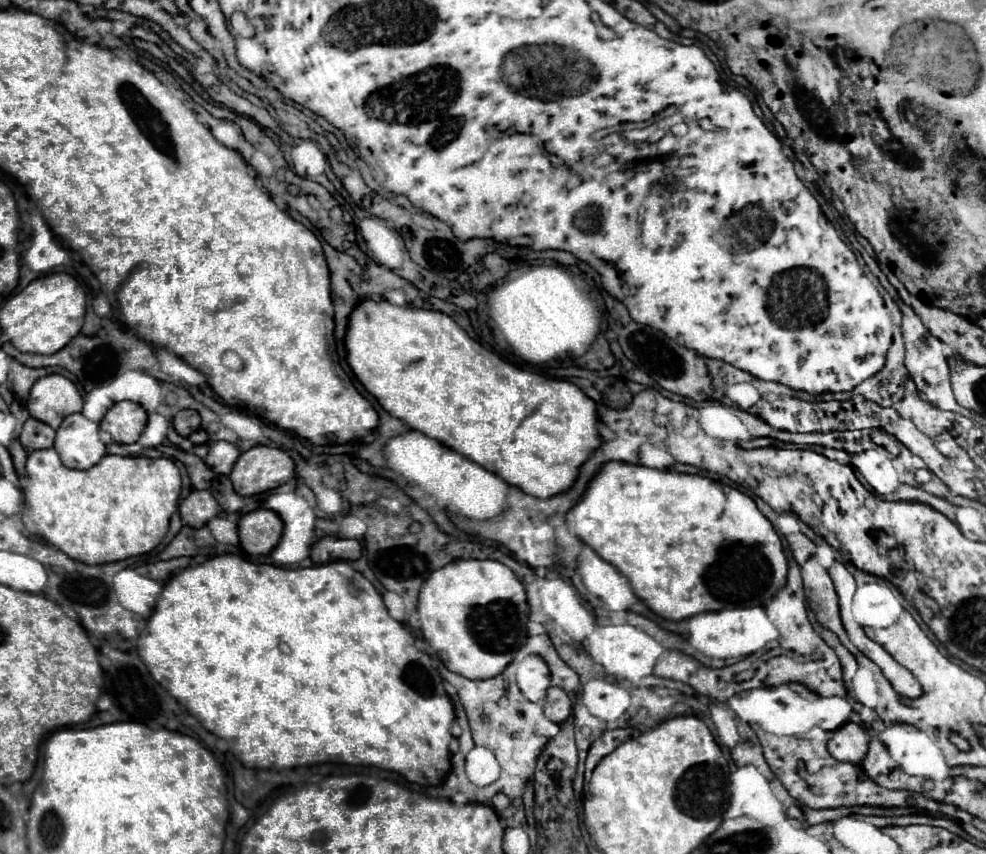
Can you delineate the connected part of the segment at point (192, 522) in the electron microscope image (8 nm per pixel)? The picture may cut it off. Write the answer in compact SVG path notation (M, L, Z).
M194 490L180 502L182 522L190 528L202 528L218 514L220 506L208 490Z

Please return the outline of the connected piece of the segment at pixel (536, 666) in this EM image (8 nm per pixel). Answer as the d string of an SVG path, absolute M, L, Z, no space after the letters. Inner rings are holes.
M526 656L516 672L518 688L530 702L542 702L550 688L550 670L540 656Z

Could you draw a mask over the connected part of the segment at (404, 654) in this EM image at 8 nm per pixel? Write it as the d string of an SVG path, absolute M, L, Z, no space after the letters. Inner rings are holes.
M222 554L222 556L214 556L210 560L206 560L204 564L198 564L198 566L188 566L176 574L172 574L168 578L168 582L164 584L162 592L158 594L156 598L156 606L154 606L154 612L152 616L148 618L148 624L144 628L144 632L140 634L138 638L138 656L142 658L142 662L146 664L148 672L150 672L152 678L164 688L168 690L208 732L224 738L230 748L232 748L232 754L248 768L274 768L274 770L284 770L284 768L296 768L296 766L308 766L308 764L318 764L318 762L344 762L344 764L354 764L354 766L376 766L376 768L382 768L382 770L390 770L390 772L398 772L402 774L406 780L414 782L414 784L422 784L422 786L430 786L430 784L440 784L446 776L446 772L450 770L450 740L452 740L452 734L450 734L450 724L454 722L454 706L448 698L448 694L444 692L444 686L442 686L442 678L438 674L438 670L432 666L432 660L428 654L420 652L416 648L415 637L400 624L396 622L384 602L382 602L382 596L378 594L378 590L356 570L350 568L350 564L344 560L336 560L328 562L328 564L322 564L322 566L312 566L312 568L282 568L282 566L274 566L274 564L254 564L254 562L248 562L244 560L242 556L236 556L236 554Z

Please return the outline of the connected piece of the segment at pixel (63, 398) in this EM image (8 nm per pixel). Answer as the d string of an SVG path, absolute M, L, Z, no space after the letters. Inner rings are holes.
M50 374L32 386L26 406L32 418L42 420L56 430L66 416L82 412L82 396L72 380Z

